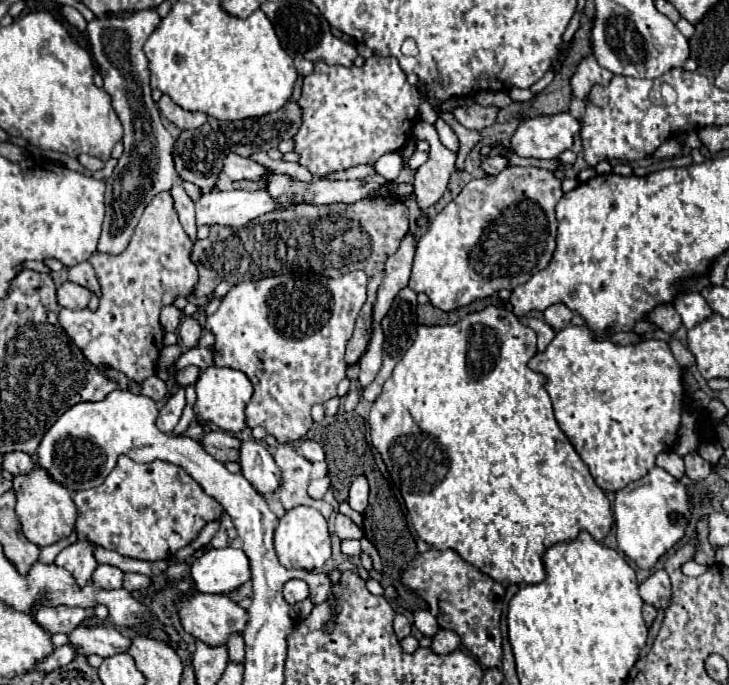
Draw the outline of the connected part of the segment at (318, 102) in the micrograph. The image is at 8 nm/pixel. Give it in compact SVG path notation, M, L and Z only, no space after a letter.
M371 56L361 68L327 66L325 62L317 62L315 72L303 80L303 94L299 100L303 110L303 124L295 136L295 152L301 156L299 164L309 168L313 176L323 176L359 164L375 164L383 154L403 148L411 134L411 124L417 120L419 102L417 88L407 82L405 72L393 56Z

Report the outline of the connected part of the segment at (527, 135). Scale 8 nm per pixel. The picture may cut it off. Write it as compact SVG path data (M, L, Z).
M569 112L553 116L537 116L521 122L511 138L517 156L553 160L573 146L573 136L581 130L581 122Z

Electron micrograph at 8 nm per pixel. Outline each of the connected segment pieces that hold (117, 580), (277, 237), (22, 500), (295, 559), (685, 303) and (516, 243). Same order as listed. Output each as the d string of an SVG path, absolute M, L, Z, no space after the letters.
M99 564L99 568L95 570L93 578L91 578L99 588L105 590L113 590L113 588L121 588L123 586L123 572L115 566L109 564Z
M368 198L355 204L297 204L287 210L263 214L243 228L211 226L205 240L193 246L193 262L199 268L199 284L195 296L209 298L221 280L233 284L261 280L287 272L319 272L329 278L339 278L353 270L363 270L369 278L367 302L363 304L353 338L347 344L345 362L359 362L371 338L371 310L379 284L383 282L385 260L397 252L403 236L409 230L409 218L403 202L392 198Z
M33 468L33 472L15 476L13 480L13 490L17 494L17 516L23 526L23 534L27 540L31 540L35 546L51 546L63 538L67 538L75 526L77 518L77 508L73 504L71 492L57 484L43 468Z
M297 506L285 512L283 518L279 518L279 524L275 528L275 552L279 556L279 562L285 568L301 568L301 570L319 570L325 566L325 562L331 558L331 538L329 538L329 524L323 518L323 514L309 506Z
M697 292L681 294L673 306L679 312L679 316L683 318L683 324L687 330L695 328L695 324L701 324L703 320L707 320L713 314L713 310L707 306L705 298Z
M509 166L497 176L471 180L461 194L435 216L429 230L419 238L409 288L425 292L433 306L449 312L473 300L493 296L503 288L513 290L525 284L537 268L543 270L553 258L557 236L555 204L561 196L561 180L555 178L551 170L535 166Z

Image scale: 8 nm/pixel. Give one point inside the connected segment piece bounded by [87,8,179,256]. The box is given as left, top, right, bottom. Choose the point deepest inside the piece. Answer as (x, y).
(146, 167)

